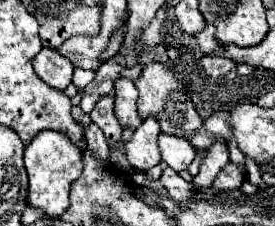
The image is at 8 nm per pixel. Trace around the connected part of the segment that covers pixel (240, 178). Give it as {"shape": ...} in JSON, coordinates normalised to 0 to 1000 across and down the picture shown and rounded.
{"shape":[[[829,721],[829,730],[807,739],[807,757],[793,765],[793,783],[778,792],[771,836],[829,854],[829,845],[851,845],[851,836],[873,836],[887,801],[895,801],[895,748],[873,739],[873,730]]]}

